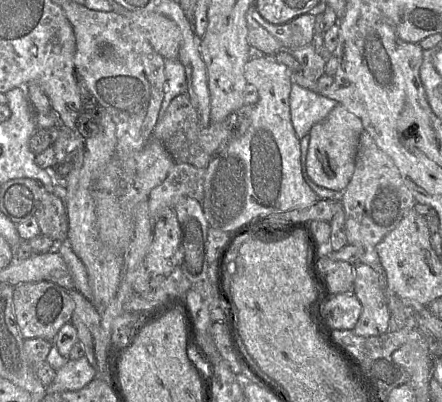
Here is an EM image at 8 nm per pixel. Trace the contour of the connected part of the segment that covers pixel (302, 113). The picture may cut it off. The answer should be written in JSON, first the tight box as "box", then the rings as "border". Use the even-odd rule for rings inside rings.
{"box":[290,83,337,141],"border":[[[293,83],[290,92],[291,121],[300,141],[309,134],[311,127],[323,121],[337,104],[335,100]]]}

